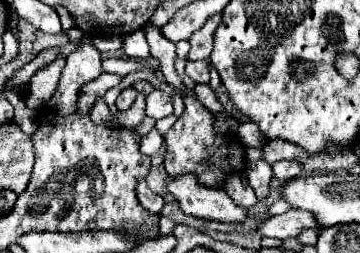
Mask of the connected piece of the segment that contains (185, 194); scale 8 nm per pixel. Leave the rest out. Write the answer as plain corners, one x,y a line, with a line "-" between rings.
194,173
178,177
168,175
166,187
178,199
182,211
188,215
224,223
240,223
246,217
246,209
234,205
224,189
204,187

